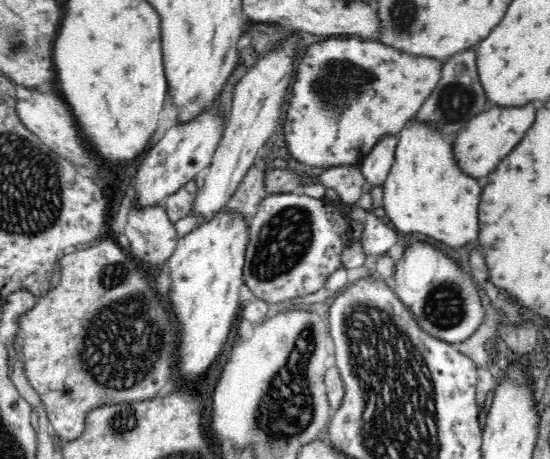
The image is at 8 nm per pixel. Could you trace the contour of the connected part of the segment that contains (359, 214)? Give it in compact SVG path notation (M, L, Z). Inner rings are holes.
M353 207L350 216L353 220L364 223L365 228L360 240L368 261L389 251L391 247L399 243L399 238L404 238L395 229L391 229L385 225L373 212L367 212L367 210L359 207Z

